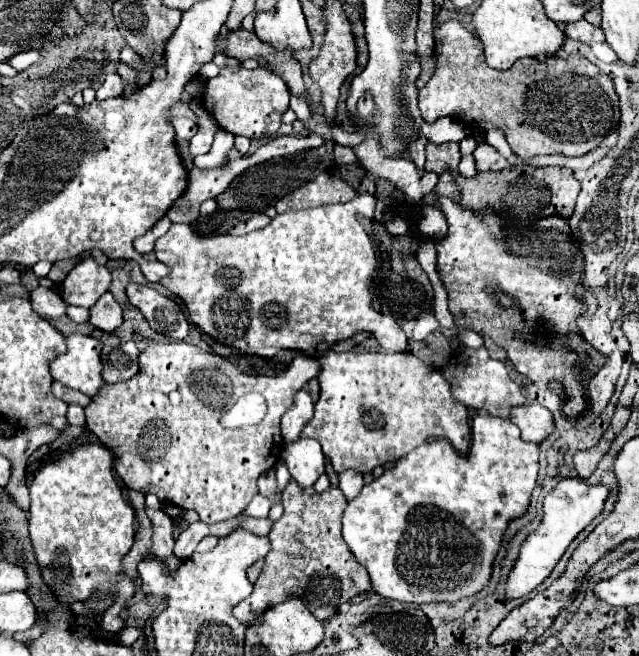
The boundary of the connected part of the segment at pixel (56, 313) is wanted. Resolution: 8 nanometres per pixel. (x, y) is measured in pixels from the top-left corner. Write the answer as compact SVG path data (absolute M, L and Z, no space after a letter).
M38 286L36 290L32 290L30 292L30 302L32 302L34 312L42 318L54 320L54 318L60 318L62 314L66 314L66 302L50 288Z

